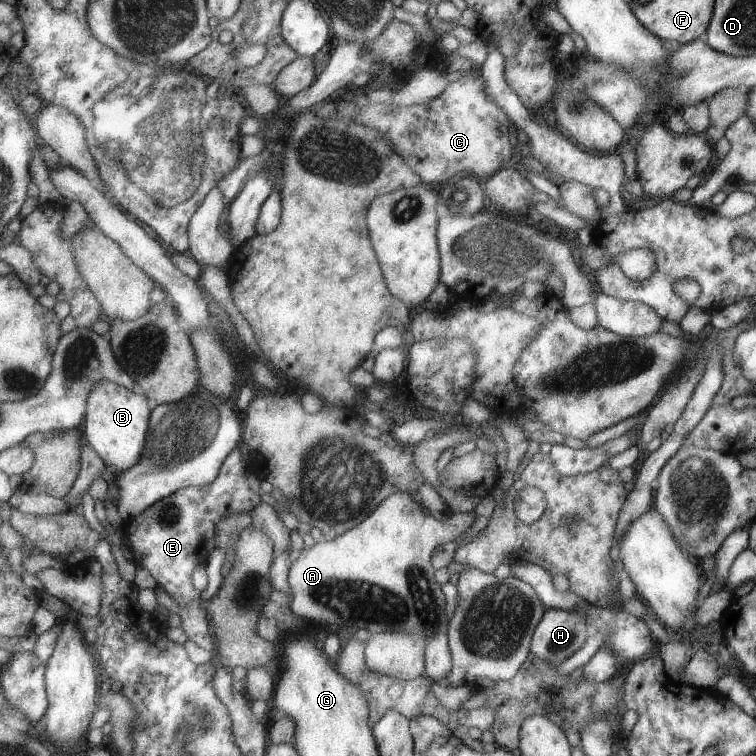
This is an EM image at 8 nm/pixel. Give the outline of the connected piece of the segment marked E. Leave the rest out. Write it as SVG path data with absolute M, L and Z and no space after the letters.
M234 448L233 455L214 484L183 489L160 500L154 507L142 512L141 516L125 521L126 542L134 550L136 564L150 571L158 585L177 601L181 607L179 615L183 620L182 626L189 639L210 652L216 650L216 636L202 602L202 592L194 584L194 574L198 566L205 565L210 554L218 549L218 524L234 512L253 513L263 504L262 496L250 486L250 469L251 462L244 458L242 448Z

